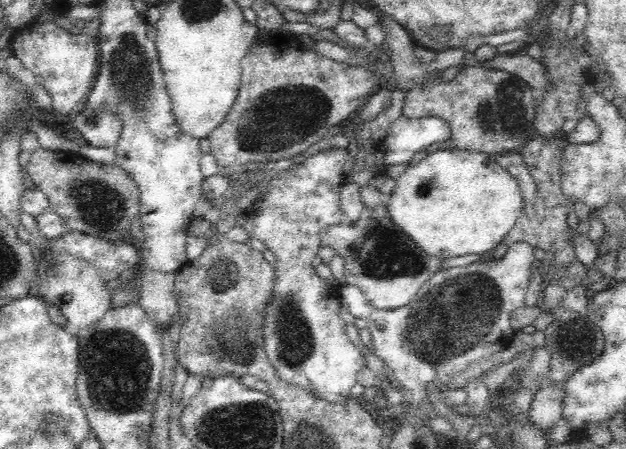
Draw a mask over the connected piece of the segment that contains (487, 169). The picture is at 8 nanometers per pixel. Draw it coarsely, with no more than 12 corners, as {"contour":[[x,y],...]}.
{"contour":[[437,150],[389,217],[431,257],[487,253],[524,200],[494,157]]}

